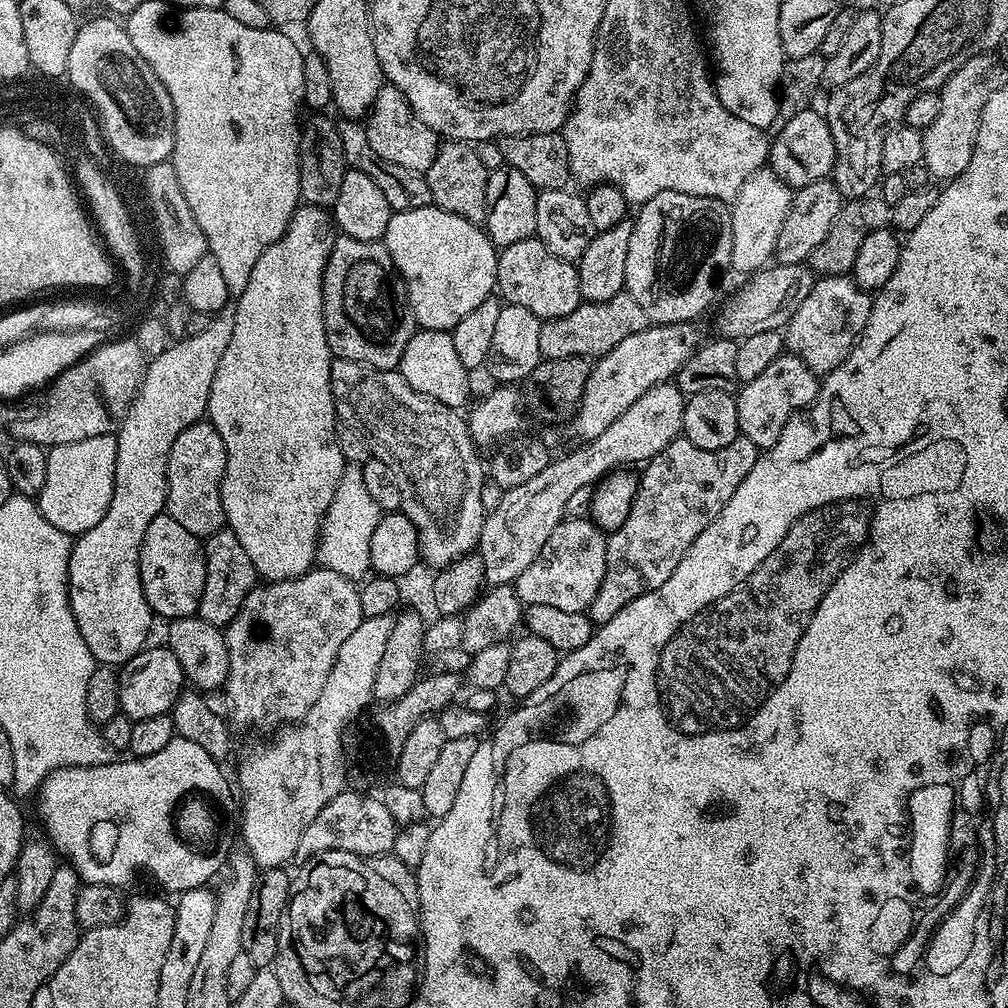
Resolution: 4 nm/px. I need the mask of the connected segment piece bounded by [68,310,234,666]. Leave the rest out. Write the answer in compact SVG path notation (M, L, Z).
M225 310L218 312L212 316L210 326L207 330L202 330L202 334L198 334L197 336L185 335L183 338L175 341L177 344L175 342L169 343L167 347L162 348L160 354L151 357L147 361L138 394L126 414L126 418L120 423L119 429L115 433L116 465L114 466L114 494L110 498L110 506L106 510L106 515L102 518L102 522L98 522L98 526L94 526L90 530L86 530L75 537L72 545L72 553L70 554L70 562L68 563L68 601L70 602L70 610L78 622L78 630L82 634L86 646L90 646L90 654L96 660L97 665L123 666L130 658L134 658L139 654L149 643L148 631L152 628L154 613L152 607L146 602L146 594L142 590L142 578L140 577L142 538L146 538L146 529L150 526L150 522L154 522L154 518L165 511L168 502L168 459L170 458L170 450L174 446L174 438L178 438L178 434L182 434L182 430L186 430L186 426L194 426L198 421L205 419L208 411L210 390L214 382L214 370L218 370L218 362L222 362L222 354L226 354L226 346L230 346L230 334L233 330L234 311Z

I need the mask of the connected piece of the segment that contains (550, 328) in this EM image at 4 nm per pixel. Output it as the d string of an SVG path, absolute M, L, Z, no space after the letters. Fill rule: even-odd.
M622 291L606 302L581 302L570 314L543 321L538 334L538 346L541 357L545 360L575 356L599 358L614 350L618 342L630 338L630 334L638 334L649 327L649 324L642 306L638 306L638 302L634 302L634 298L627 291Z

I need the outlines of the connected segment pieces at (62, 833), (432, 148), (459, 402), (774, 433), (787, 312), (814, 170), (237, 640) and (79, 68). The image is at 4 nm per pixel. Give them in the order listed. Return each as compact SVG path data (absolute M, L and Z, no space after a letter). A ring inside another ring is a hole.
M177 735L156 754L127 759L117 758L102 766L70 766L51 772L38 789L40 820L48 831L47 839L61 857L68 856L67 863L80 875L84 884L109 884L111 888L120 890L145 868L166 891L173 894L205 887L208 879L216 876L221 868L212 864L212 860L200 860L200 856L192 856L192 852L184 852L184 848L168 836L168 808L172 808L172 800L176 800L180 792L188 792L188 788L208 788L208 792L216 792L224 804L238 804L220 769L223 768L221 761L210 758L198 742Z
M385 82L378 90L378 98L374 98L372 110L366 117L364 124L366 138L370 138L370 147L378 158L386 158L386 162L394 162L397 166L406 166L406 170L427 173L430 162L434 162L436 151L440 149L441 137L436 135L418 114L406 102L402 90Z
M420 328L413 332L410 342L406 342L406 350L402 350L398 371L418 394L437 400L442 406L460 410L464 403L469 403L468 395L472 392L472 384L468 381L470 370L458 359L451 331Z
M781 354L770 362L770 367L764 373L758 374L758 378L747 381L735 393L738 406L738 426L740 435L750 438L757 450L767 450L778 442L778 434L786 427L786 422L798 412L810 408L820 393L821 381L817 373L802 362L802 358L791 354Z
M807 263L778 264L765 266L753 272L736 293L732 300L724 304L720 317L716 320L716 328L721 337L741 341L750 338L750 334L762 334L762 330L780 332L794 318L794 310L802 306L806 294L815 286L817 277Z
M809 106L798 114L787 117L779 125L780 133L773 135L768 150L768 164L775 176L783 184L787 184L793 190L799 190L810 186L819 180L831 177L832 167L836 161L834 150L834 138L830 134L830 126L823 115L820 116Z
M316 566L292 580L274 580L252 588L238 614L223 629L230 658L226 700L232 703L231 719L240 724L256 724L267 716L272 720L288 720L284 722L303 720L314 702L318 702L346 638L358 630L363 620L357 581L329 568Z
M100 16L97 20L88 20L79 25L74 38L74 46L70 50L70 76L84 88L84 92L96 99L98 111L104 112L103 139L128 164L137 164L140 170L146 170L152 164L168 160L172 154L176 123L174 122L174 106L170 102L170 94L166 94L166 86L158 82L158 74L150 70L146 58L134 50L134 42L130 42L130 34L119 19Z

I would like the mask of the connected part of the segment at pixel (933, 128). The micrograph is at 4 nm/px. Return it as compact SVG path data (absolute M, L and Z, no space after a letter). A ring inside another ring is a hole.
M983 52L974 58L970 58L938 91L940 93L940 105L938 106L938 118L930 122L924 133L924 167L928 170L929 177L947 182L958 178L966 166L970 166L970 158L974 154L974 146L978 138L978 126L982 118L982 110L986 102L990 102L990 94L998 90L1002 82L1000 76L1000 60L992 52Z

